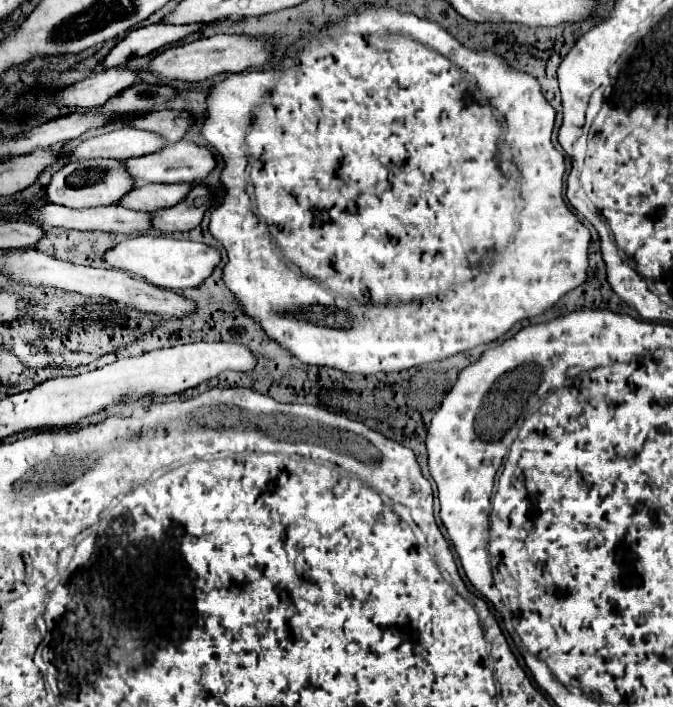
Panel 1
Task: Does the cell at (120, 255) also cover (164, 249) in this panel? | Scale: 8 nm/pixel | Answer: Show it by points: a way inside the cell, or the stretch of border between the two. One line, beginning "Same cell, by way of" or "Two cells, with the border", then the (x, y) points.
Same cell, by way of (142, 251)

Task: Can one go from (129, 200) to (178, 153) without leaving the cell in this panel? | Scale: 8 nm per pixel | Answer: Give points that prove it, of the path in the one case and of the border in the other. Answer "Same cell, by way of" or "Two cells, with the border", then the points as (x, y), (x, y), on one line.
Two cells, with the border (138, 183), (191, 183)

